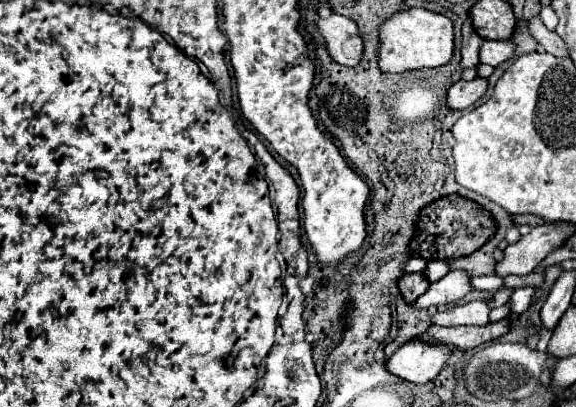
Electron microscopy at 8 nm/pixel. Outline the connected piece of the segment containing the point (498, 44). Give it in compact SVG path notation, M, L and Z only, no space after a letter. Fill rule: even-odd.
M487 39L481 45L481 51L479 51L479 63L487 63L491 67L497 67L503 61L511 59L513 53L515 53L515 43L511 39L509 41L493 41L493 39Z

